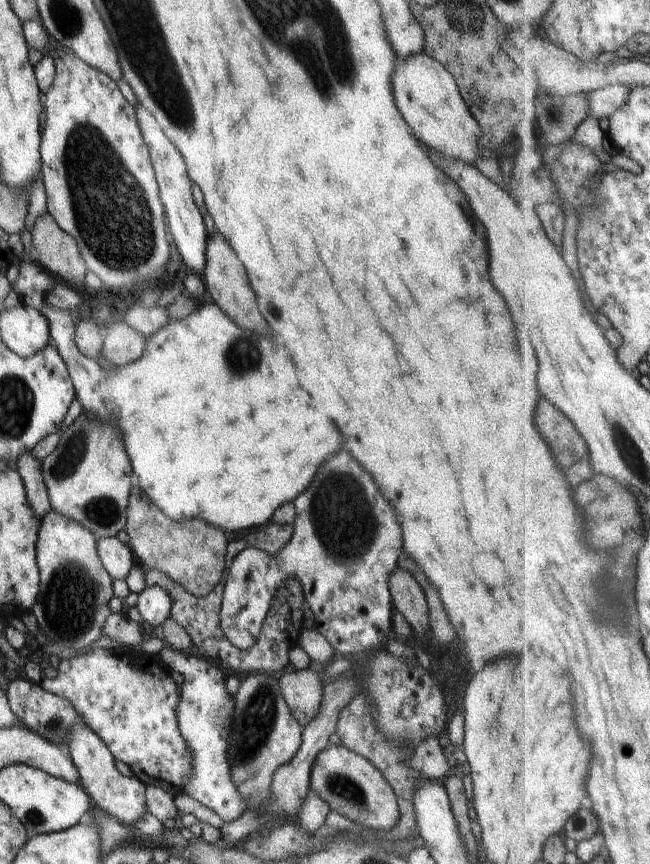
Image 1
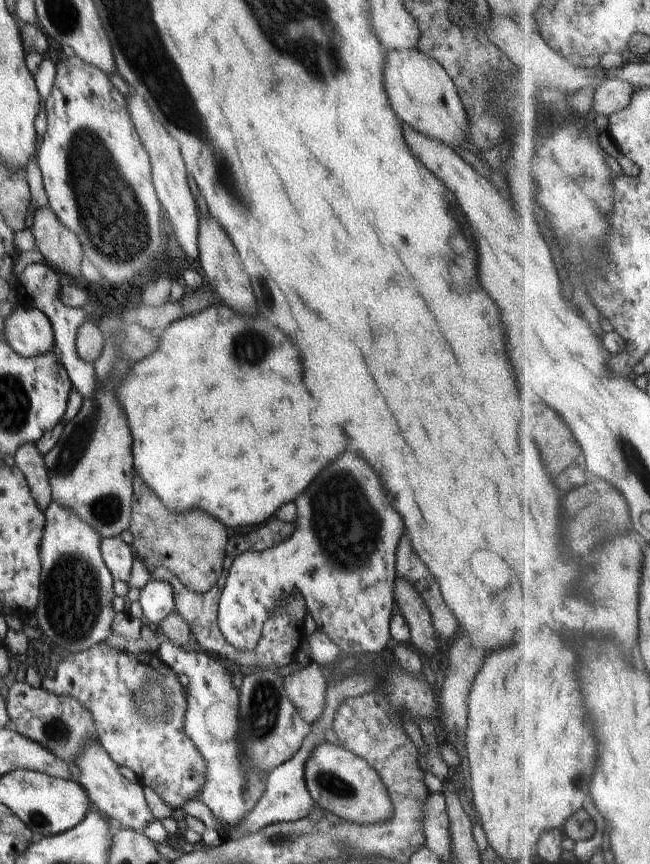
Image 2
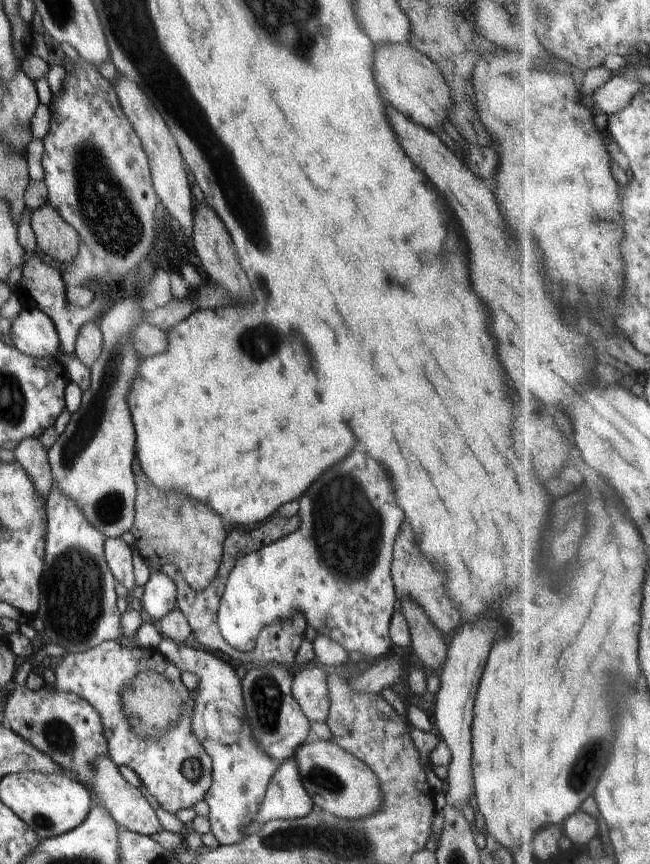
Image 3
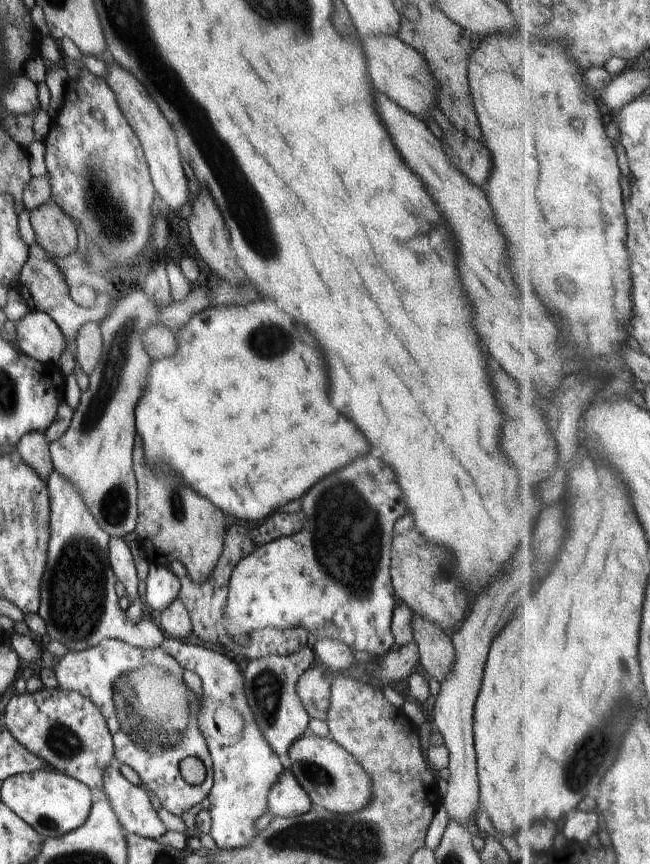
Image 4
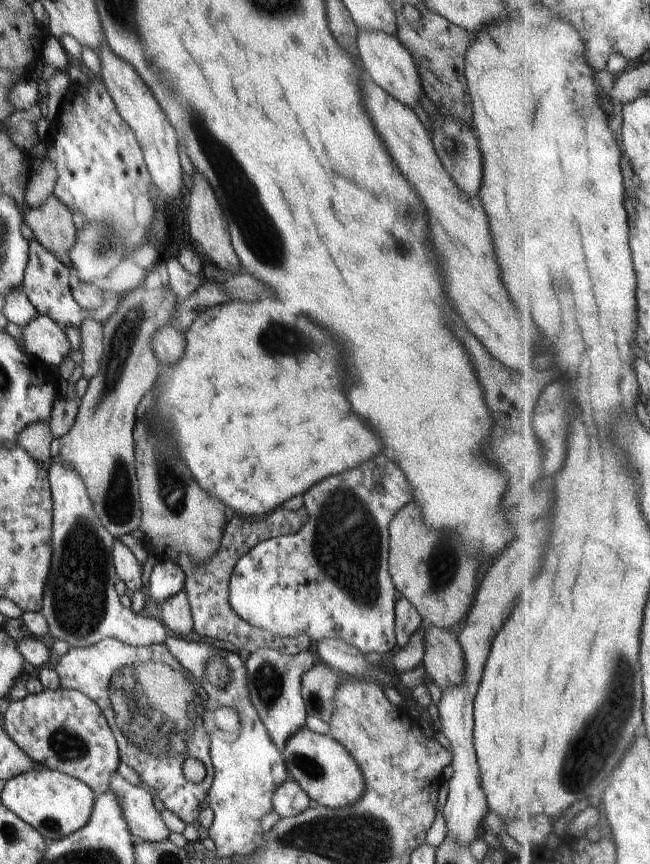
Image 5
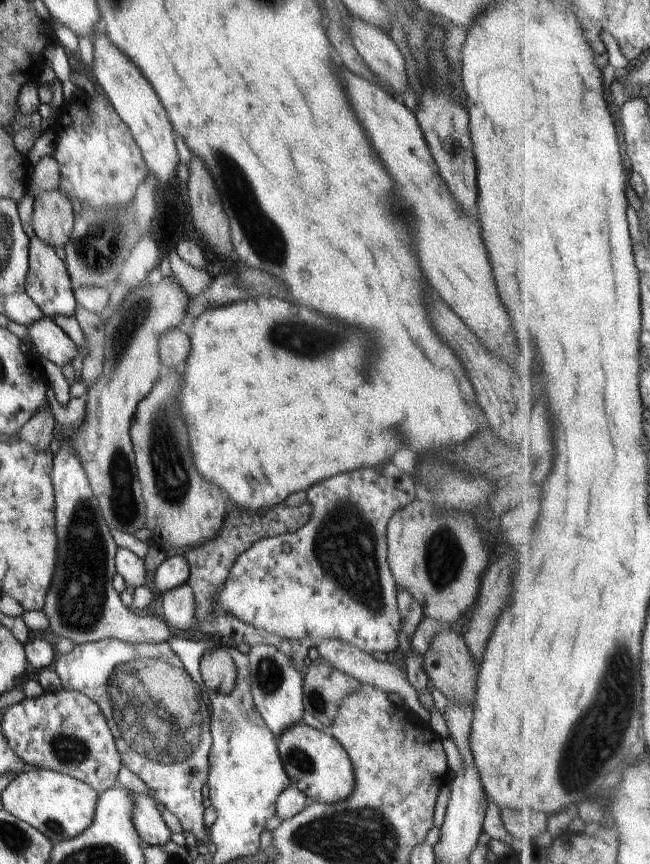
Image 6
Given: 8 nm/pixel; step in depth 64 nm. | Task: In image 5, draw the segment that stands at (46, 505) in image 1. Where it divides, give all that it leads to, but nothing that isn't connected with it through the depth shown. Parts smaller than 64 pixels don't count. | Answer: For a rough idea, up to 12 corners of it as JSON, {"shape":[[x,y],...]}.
{"shape":[[49,422],[22,429],[16,444],[48,465],[54,437]]}

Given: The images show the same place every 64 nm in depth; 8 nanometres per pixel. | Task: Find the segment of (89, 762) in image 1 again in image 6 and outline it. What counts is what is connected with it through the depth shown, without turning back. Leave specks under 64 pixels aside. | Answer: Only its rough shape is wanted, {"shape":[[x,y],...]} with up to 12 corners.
{"shape":[[128,791],[145,845],[163,847],[172,833],[154,798]]}

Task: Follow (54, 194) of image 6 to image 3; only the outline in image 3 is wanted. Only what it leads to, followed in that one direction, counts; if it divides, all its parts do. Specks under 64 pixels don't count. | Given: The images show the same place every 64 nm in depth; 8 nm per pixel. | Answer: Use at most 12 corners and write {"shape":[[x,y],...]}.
{"shape":[[48,202],[31,212],[40,253],[72,264],[80,235]]}

